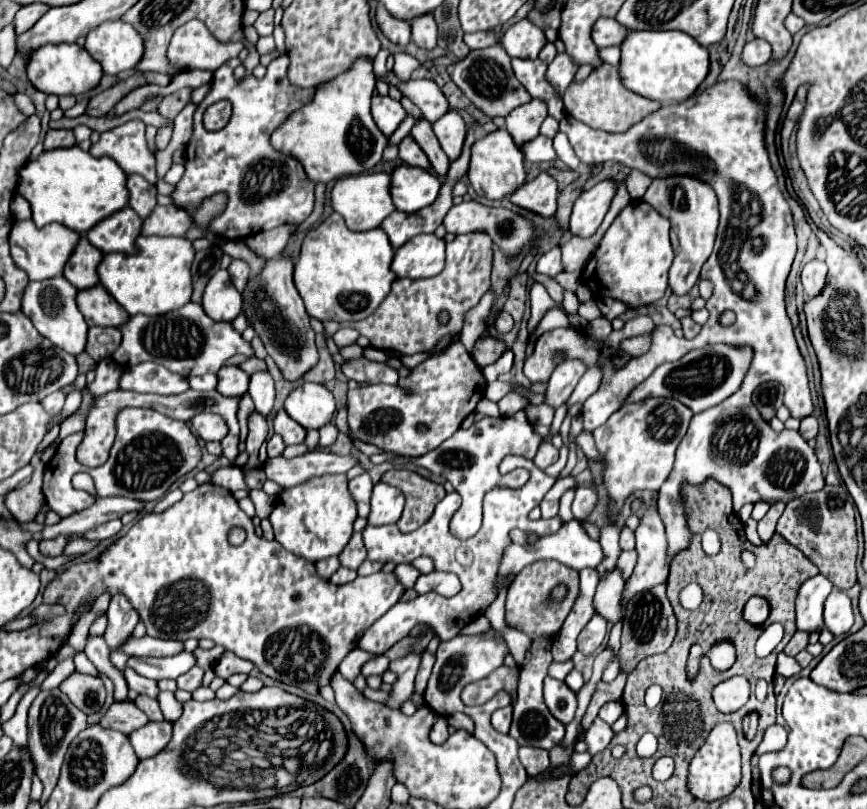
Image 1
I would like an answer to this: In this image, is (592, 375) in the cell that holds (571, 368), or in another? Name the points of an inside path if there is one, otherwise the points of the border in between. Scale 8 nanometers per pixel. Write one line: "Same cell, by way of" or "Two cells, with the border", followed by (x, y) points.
Two cells, with the border (567, 403), (578, 381), (584, 376), (588, 367)

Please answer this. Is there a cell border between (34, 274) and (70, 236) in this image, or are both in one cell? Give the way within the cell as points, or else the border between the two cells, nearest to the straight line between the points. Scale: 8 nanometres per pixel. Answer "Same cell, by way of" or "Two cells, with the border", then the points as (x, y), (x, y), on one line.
Same cell, by way of (34, 257)

